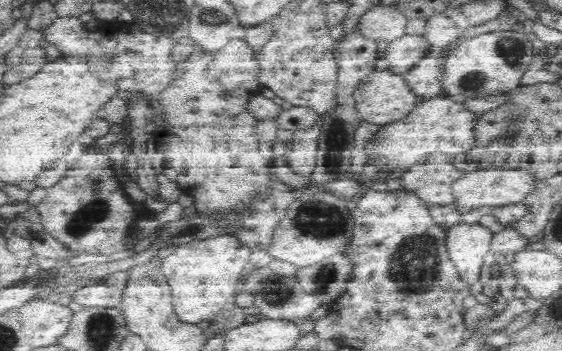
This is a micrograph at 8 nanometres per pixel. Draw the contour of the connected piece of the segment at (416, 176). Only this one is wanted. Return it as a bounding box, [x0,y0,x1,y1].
[401,162,463,205]

